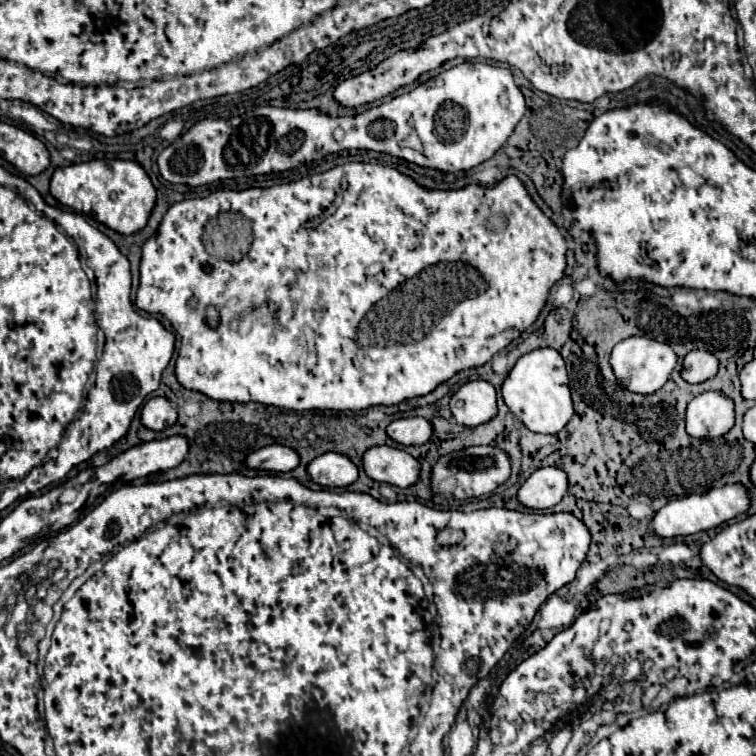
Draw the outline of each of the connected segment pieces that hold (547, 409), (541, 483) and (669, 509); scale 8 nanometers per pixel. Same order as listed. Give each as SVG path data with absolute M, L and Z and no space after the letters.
M550 347L530 351L516 361L502 385L502 397L508 409L534 433L560 433L574 415L570 387L566 385L566 363Z
M560 467L536 469L520 487L518 499L530 509L550 509L568 493L568 475Z
M740 483L724 485L718 489L710 489L702 495L688 495L684 499L670 501L666 507L662 507L656 517L652 519L652 529L658 537L678 537L678 535L692 535L698 531L712 529L716 525L722 525L728 519L734 519L740 513L746 513L750 509L750 495L748 489Z

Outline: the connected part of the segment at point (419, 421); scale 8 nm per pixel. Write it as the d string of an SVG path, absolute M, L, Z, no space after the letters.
M424 417L398 419L388 425L388 437L402 445L422 445L432 437L432 423Z

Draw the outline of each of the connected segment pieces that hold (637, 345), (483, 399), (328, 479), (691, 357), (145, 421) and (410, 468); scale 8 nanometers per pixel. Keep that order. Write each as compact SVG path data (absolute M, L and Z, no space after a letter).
M628 337L620 341L610 357L610 365L618 377L618 383L624 389L630 389L634 393L644 393L644 395L658 391L670 379L676 363L678 357L668 343L660 343L648 337Z
M470 381L458 389L450 401L454 419L460 425L476 427L496 417L496 389L488 381Z
M324 453L308 465L310 477L322 487L348 487L358 479L358 467L350 457L340 453Z
M694 349L684 357L684 369L682 377L688 383L702 383L718 373L718 357L704 349Z
M164 397L148 399L146 405L142 407L142 413L140 413L142 425L152 429L152 431L162 431L162 429L174 425L176 417L178 417L176 405Z
M380 445L364 453L364 471L374 481L410 487L420 479L420 461L402 449Z

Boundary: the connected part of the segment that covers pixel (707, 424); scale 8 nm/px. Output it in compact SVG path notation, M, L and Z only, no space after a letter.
M706 391L688 403L686 431L692 437L722 437L734 425L734 401L720 391Z

